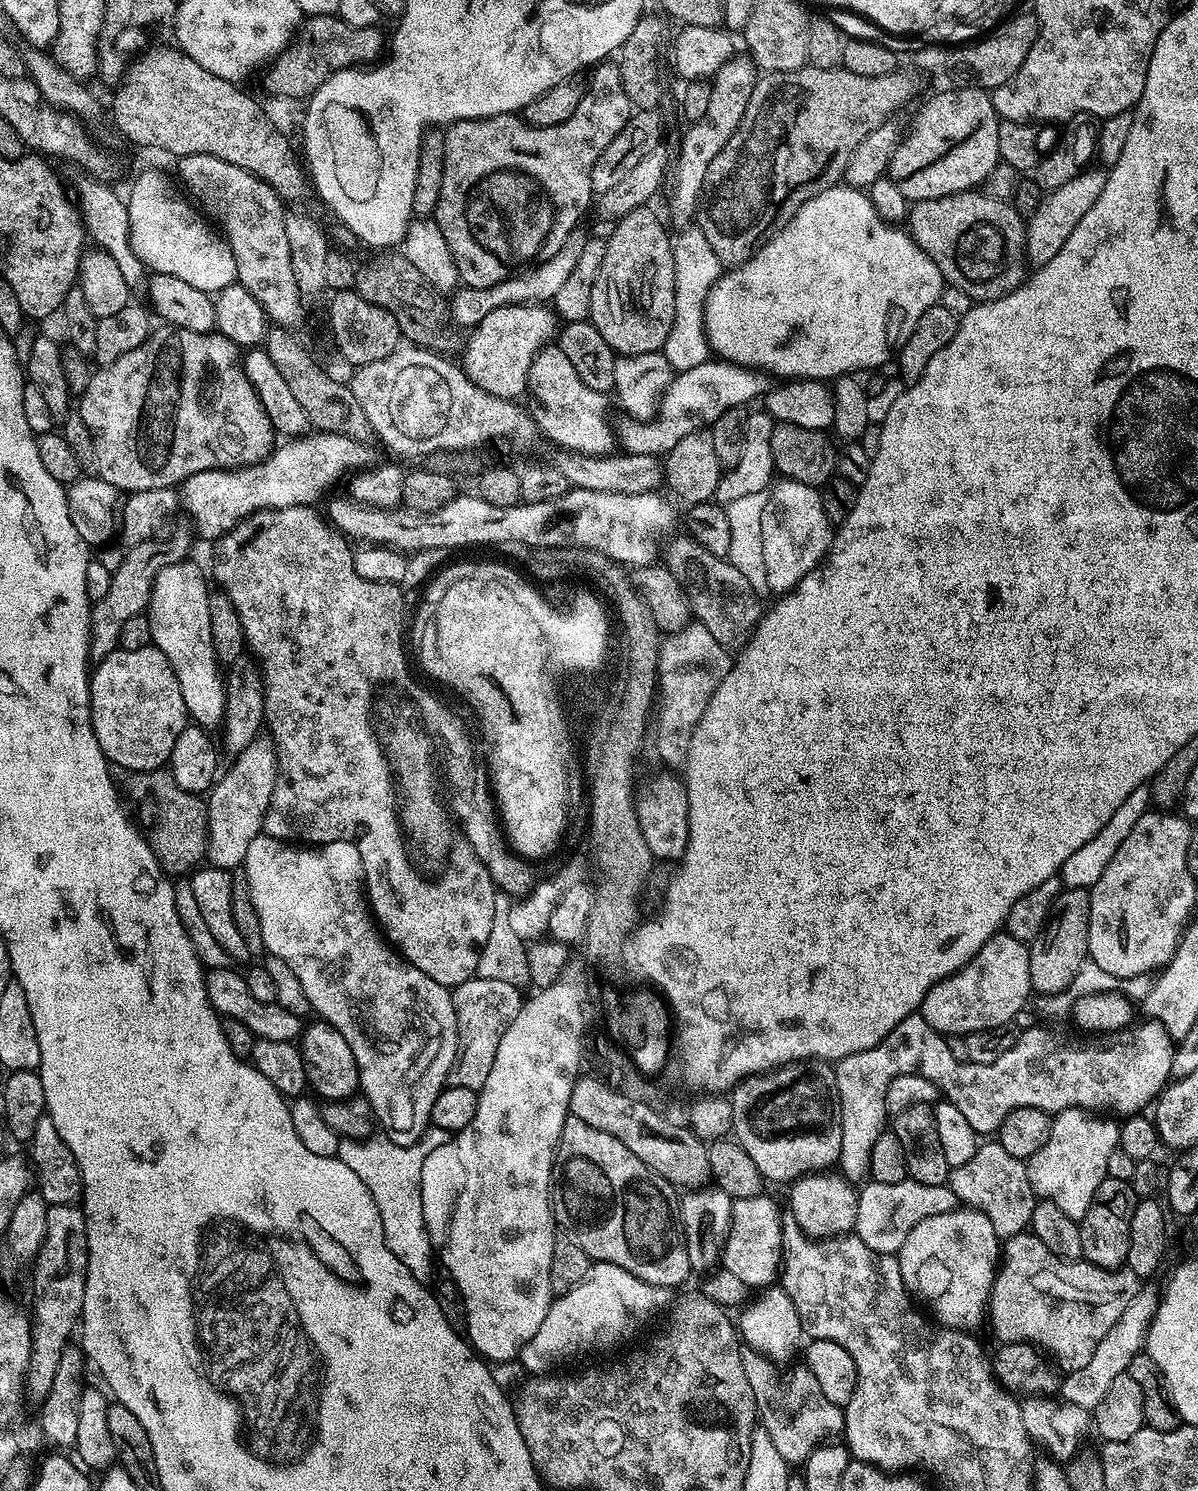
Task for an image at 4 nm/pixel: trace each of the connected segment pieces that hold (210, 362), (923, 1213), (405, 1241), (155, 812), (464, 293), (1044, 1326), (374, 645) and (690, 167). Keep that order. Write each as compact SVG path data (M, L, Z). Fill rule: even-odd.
M171 326L157 327L149 332L148 337L140 346L134 346L134 350L127 351L126 354L122 354L114 362L97 367L92 373L86 390L79 393L78 400L80 400L78 414L82 418L82 422L86 422L86 430L90 430L90 438L94 438L95 475L106 482L110 482L110 486L114 486L124 494L142 488L179 486L183 484L186 478L215 468L225 470L247 468L251 464L258 464L267 460L274 451L272 423L270 418L266 418L266 410L262 410L262 402L258 402L258 394L244 373L241 349L237 344L230 342L215 330L195 332L194 330Z
M903 1180L902 1182L868 1182L858 1192L858 1218L854 1229L855 1236L870 1250L899 1253L902 1242L906 1242L906 1234L918 1226L926 1218L934 1218L934 1214L946 1214L957 1211L958 1201L954 1190L947 1184L942 1186L922 1186L922 1182Z
M429 1127L418 1142L406 1146L398 1146L383 1135L380 1136L372 1134L360 1140L341 1139L338 1158L346 1162L346 1166L350 1166L350 1170L362 1178L366 1190L372 1192L374 1206L378 1206L378 1214L382 1218L382 1230L388 1228L385 1246L397 1256L402 1266L406 1266L406 1270L410 1270L414 1278L418 1278L418 1282L427 1285L438 1264L434 1259L426 1222L423 1221L420 1175L426 1156L450 1139L450 1133L441 1128Z
M164 768L143 773L142 780L144 796L152 800L152 833L149 831L146 839L156 856L157 864L168 874L191 873L205 859L208 842L205 801L199 795L182 790L182 786L174 782L171 771Z
M580 230L571 232L566 238L562 250L558 250L558 254L554 254L549 260L537 263L527 270L521 270L515 276L506 278L494 286L486 286L485 288L457 287L450 296L450 300L452 300L450 316L453 316L465 330L471 330L482 322L482 318L486 318L486 314L490 314L502 306L550 302L554 298L554 294L558 294L558 289L566 282L566 277L574 271L578 257L582 255L582 246L586 239L585 233L582 234L582 232Z
M1028 1230L1007 1237L1002 1256L987 1311L997 1341L1042 1344L1068 1372L1086 1366L1098 1342L1106 1338L1106 1330L1118 1322L1126 1295L1112 1284L1121 1284L1128 1294L1135 1294L1142 1287L1141 1277L1130 1271L1099 1268L1083 1258L1061 1260ZM1092 1284L1104 1285L1092 1288Z
M299 504L289 508L263 508L260 512L251 512L244 520L237 522L227 534L220 537L214 544L216 561L212 564L212 572L210 568L210 576L214 584L214 579L216 579L215 587L226 594L226 598L230 600L234 610L238 612L247 651L254 657L264 679L264 723L266 732L269 732L267 735L276 751L277 780L273 796L270 798L269 808L265 812L262 832L263 835L273 836L279 840L303 842L308 846L319 846L339 840L358 846L358 854L362 854L362 862L364 863L364 883L368 902L373 917L382 929L388 943L405 960L418 966L418 970L422 970L422 974L434 978L434 982L438 982L444 988L456 990L463 986L467 980L476 976L478 958L486 946L486 938L490 938L490 926L494 926L494 902L498 895L498 889L493 884L486 866L482 866L482 862L478 862L478 858L474 854L471 844L468 843L468 839L464 837L463 831L459 827L448 828L448 820L444 820L444 812L440 812L440 808L436 808L436 800L432 800L432 776L428 776L428 744L424 744L424 740L420 740L420 732L416 732L416 736L412 736L412 732L408 732L408 728L388 728L388 732L379 730L379 719L382 716L388 716L388 724L392 724L392 716L420 716L420 720L428 720L428 716L448 716L448 713L453 709L439 704L430 693L424 692L422 685L415 684L408 677L408 660L404 657L404 596L400 593L402 591L401 585L390 582L375 584L374 582L366 582L366 578L359 576L358 570L354 570L354 558L352 557L354 548L349 537L333 528L321 513L320 517L315 512L316 510L315 507L307 504ZM384 748L388 748L388 756L392 756L392 752L396 752L396 756L392 756L392 759L404 760L402 776L406 776L406 786L418 786L418 796L430 796L430 800L420 798L420 802L418 802L420 810L430 808L430 814L428 814L430 820L422 820L422 830L418 828L418 842L422 842L418 846L422 846L422 856L418 856L418 852L408 856L402 848L402 840L400 840L400 832L398 832L398 824L396 824L396 816L394 816L394 804L392 804L392 780L390 780L390 766L392 764L384 764L384 756L380 756L380 753L384 752ZM416 748L420 748L420 764L412 764L412 760L416 760Z
M747 54L733 55L725 62L716 75L711 77L710 102L706 114L698 118L698 122L685 127L684 137L680 140L680 157L676 160L676 220L677 225L684 226L695 217L696 203L700 200L702 182L706 170L714 157L730 142L734 130L738 130L738 122L742 122L742 114L746 114L746 106L750 102L750 94L754 94L754 86L758 79L758 69L751 56Z

